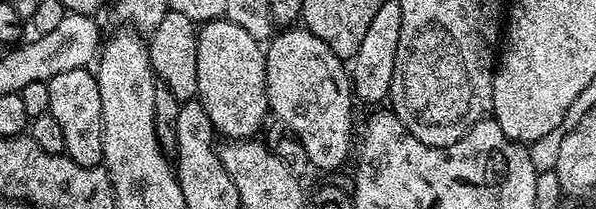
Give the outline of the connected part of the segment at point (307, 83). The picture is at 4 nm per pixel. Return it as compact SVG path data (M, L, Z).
M286 28L281 32L275 33L269 39L268 45L265 47L264 53L266 55L266 101L268 103L268 110L271 115L274 114L283 122L285 129L293 134L295 138L300 140L300 144L304 144L304 152L308 152L308 160L311 167L318 170L338 170L345 162L346 157L351 157L352 143L356 138L356 126L354 130L354 106L356 107L356 99L350 88L350 76L347 67L344 65L343 59L337 58L332 52L332 48L328 48L328 44L324 44L324 40L320 40L320 36L312 36L312 32L305 28Z

